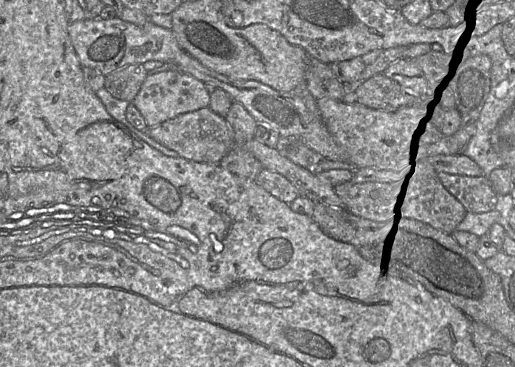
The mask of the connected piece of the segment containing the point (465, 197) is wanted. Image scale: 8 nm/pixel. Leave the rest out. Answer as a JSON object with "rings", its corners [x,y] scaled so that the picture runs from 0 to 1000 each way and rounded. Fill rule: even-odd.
{"rings":[[[860,471],[850,485],[864,518],[905,578],[934,583],[961,572],[965,531],[942,480],[911,485]]]}

